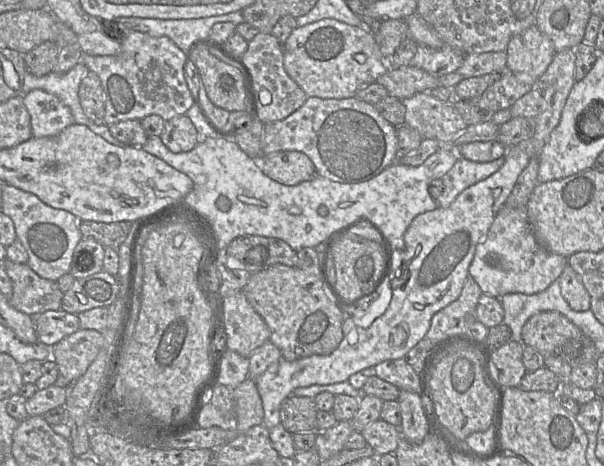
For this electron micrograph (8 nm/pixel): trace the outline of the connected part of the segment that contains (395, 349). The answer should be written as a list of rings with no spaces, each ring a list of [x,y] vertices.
[[[530,139],[527,141],[520,142],[518,145],[513,146],[507,149],[507,152],[504,156],[504,163],[500,167],[500,169],[489,176],[488,178],[479,181],[478,183],[471,185],[470,187],[464,189],[456,199],[447,207],[438,207],[433,211],[428,211],[416,216],[413,221],[411,222],[410,226],[406,230],[403,240],[404,240],[404,248],[403,249],[393,249],[392,251],[392,260],[391,260],[391,270],[388,275],[388,281],[390,288],[392,290],[392,298],[390,304],[386,311],[378,317],[368,328],[362,328],[354,323],[354,319],[351,316],[346,316],[344,312],[344,320],[342,322],[342,332],[343,332],[343,339],[340,342],[339,346],[329,355],[322,356],[322,355],[313,355],[305,358],[301,358],[295,361],[287,361],[283,357],[281,357],[280,361],[274,365],[271,365],[266,372],[264,372],[261,376],[259,376],[256,381],[256,387],[260,398],[262,400],[262,405],[264,409],[264,419],[263,425],[265,425],[269,430],[273,427],[281,424],[280,422],[280,406],[282,402],[292,395],[293,391],[299,387],[309,387],[311,385],[330,385],[334,383],[340,383],[348,381],[349,377],[357,372],[360,372],[367,368],[374,368],[377,364],[386,361],[386,360],[394,360],[404,358],[405,355],[418,343],[420,342],[427,334],[432,317],[441,309],[455,301],[463,288],[464,282],[469,276],[468,269],[470,263],[475,254],[476,246],[486,237],[490,226],[492,225],[495,216],[497,213],[505,206],[505,203],[511,194],[514,185],[517,181],[517,178],[522,173],[522,171],[527,167],[530,161]]]

